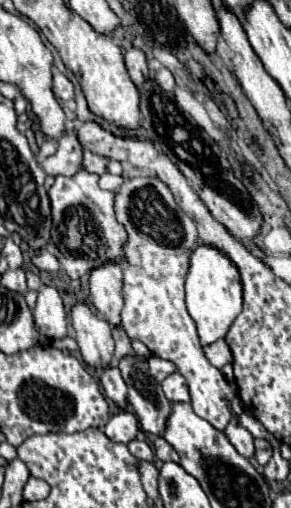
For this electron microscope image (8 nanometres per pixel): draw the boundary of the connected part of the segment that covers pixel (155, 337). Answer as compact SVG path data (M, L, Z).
M158 178L124 180L114 202L116 220L124 224L128 240L124 242L124 278L122 278L122 326L132 340L144 342L152 354L176 364L190 388L190 404L198 416L204 416L212 426L224 430L232 418L230 402L236 396L230 382L214 368L196 336L194 320L184 302L184 278L190 268L190 256L196 250L196 224L174 202L170 188Z

